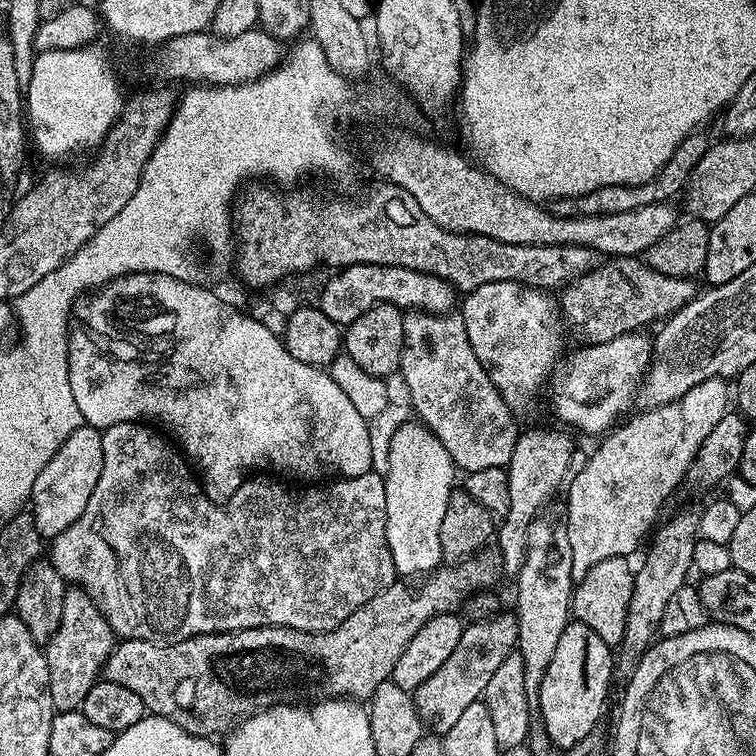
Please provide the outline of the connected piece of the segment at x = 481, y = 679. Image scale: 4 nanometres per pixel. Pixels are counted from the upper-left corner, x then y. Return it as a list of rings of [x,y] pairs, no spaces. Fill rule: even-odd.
[[[497,611],[496,615],[486,620],[473,620],[465,627],[462,638],[458,638],[458,646],[454,646],[454,654],[422,682],[413,692],[414,706],[418,710],[418,718],[425,729],[432,734],[449,732],[462,718],[466,706],[481,699],[490,683],[490,677],[498,671],[498,666],[507,658],[508,653],[517,651],[519,642],[519,626],[515,611]]]

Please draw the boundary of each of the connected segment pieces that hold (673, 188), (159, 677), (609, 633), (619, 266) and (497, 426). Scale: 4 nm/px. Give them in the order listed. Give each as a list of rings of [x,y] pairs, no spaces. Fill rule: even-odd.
[[[697,130],[691,132],[689,136],[681,142],[678,150],[674,150],[674,154],[670,154],[670,162],[666,162],[666,166],[662,166],[662,170],[658,170],[658,174],[654,174],[654,178],[650,178],[650,182],[642,182],[641,184],[615,184],[614,186],[602,186],[598,190],[590,190],[590,194],[582,194],[581,196],[567,196],[564,200],[551,201],[550,211],[553,216],[597,216],[598,214],[620,214],[625,210],[638,210],[638,206],[654,206],[655,204],[667,204],[675,201],[675,196],[679,197],[684,189],[688,186],[688,179],[694,170],[694,166],[698,166],[698,162],[702,162],[702,154],[706,154],[710,143],[709,137],[703,136],[703,131]]]
[[[481,550],[467,560],[448,562],[436,569],[423,581],[417,592],[393,582],[383,588],[370,602],[358,606],[346,622],[334,626],[329,632],[303,632],[293,628],[247,628],[241,632],[211,632],[195,636],[177,644],[155,644],[145,640],[121,639],[104,663],[103,675],[126,690],[134,690],[142,698],[145,709],[151,715],[165,716],[170,722],[182,726],[195,736],[209,738],[227,734],[240,721],[256,712],[273,708],[276,704],[319,702],[337,698],[367,701],[391,677],[402,650],[422,630],[432,616],[444,612],[455,613],[474,592],[493,587],[496,575],[501,575],[502,565],[495,551]]]
[[[628,556],[606,558],[586,575],[579,577],[572,589],[571,615],[575,623],[590,626],[590,630],[594,630],[594,634],[598,634],[598,638],[602,638],[602,642],[609,646],[618,646],[624,637],[630,594],[634,590],[634,568],[628,562]]]
[[[613,256],[597,263],[594,270],[582,274],[570,282],[558,296],[558,307],[565,325],[568,324],[584,339],[585,345],[610,342],[627,332],[639,332],[647,329],[647,324],[655,325],[672,316],[679,308],[685,308],[698,295],[697,281],[686,276],[667,276],[654,270],[643,259],[635,256]]]
[[[419,310],[409,311],[407,315],[405,315],[404,317],[404,349],[402,350],[402,362],[400,363],[400,370],[398,373],[399,379],[401,378],[404,379],[404,384],[406,387],[408,387],[408,396],[410,399],[412,399],[412,404],[413,404],[413,405],[411,404],[411,407],[414,409],[414,412],[415,412],[414,407],[416,407],[416,412],[418,415],[420,415],[420,416],[417,416],[419,423],[423,424],[424,427],[430,429],[430,431],[432,431],[435,434],[435,436],[438,438],[438,442],[442,442],[442,446],[446,446],[446,454],[450,454],[450,458],[452,459],[452,461],[454,461],[454,463],[456,463],[457,469],[463,470],[465,473],[473,472],[474,470],[490,470],[490,466],[498,466],[499,468],[505,467],[510,462],[510,454],[514,454],[514,446],[516,445],[516,438],[518,435],[518,427],[516,428],[516,420],[514,417],[512,417],[515,415],[513,414],[513,411],[508,407],[508,404],[505,403],[504,399],[500,397],[500,392],[494,386],[494,382],[490,378],[490,374],[484,371],[484,369],[479,366],[471,366],[472,368],[468,368],[468,360],[470,364],[470,362],[475,361],[475,359],[476,359],[476,355],[474,354],[474,350],[470,346],[470,338],[466,338],[466,326],[464,325],[463,315],[437,314],[434,312],[421,312]]]

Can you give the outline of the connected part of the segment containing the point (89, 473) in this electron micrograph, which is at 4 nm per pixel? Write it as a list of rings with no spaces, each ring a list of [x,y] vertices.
[[[82,426],[70,434],[56,448],[54,455],[48,457],[46,466],[38,474],[34,482],[34,490],[30,497],[30,511],[34,518],[34,526],[38,526],[41,537],[51,538],[62,534],[66,526],[74,526],[78,518],[82,518],[82,510],[90,502],[90,494],[94,494],[94,486],[98,486],[98,477],[102,475],[102,432],[98,428]]]

